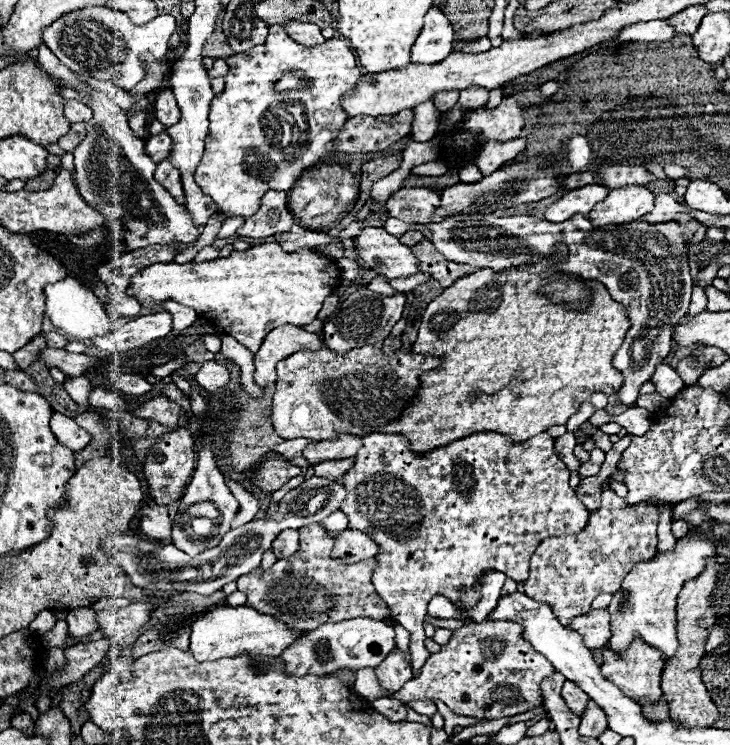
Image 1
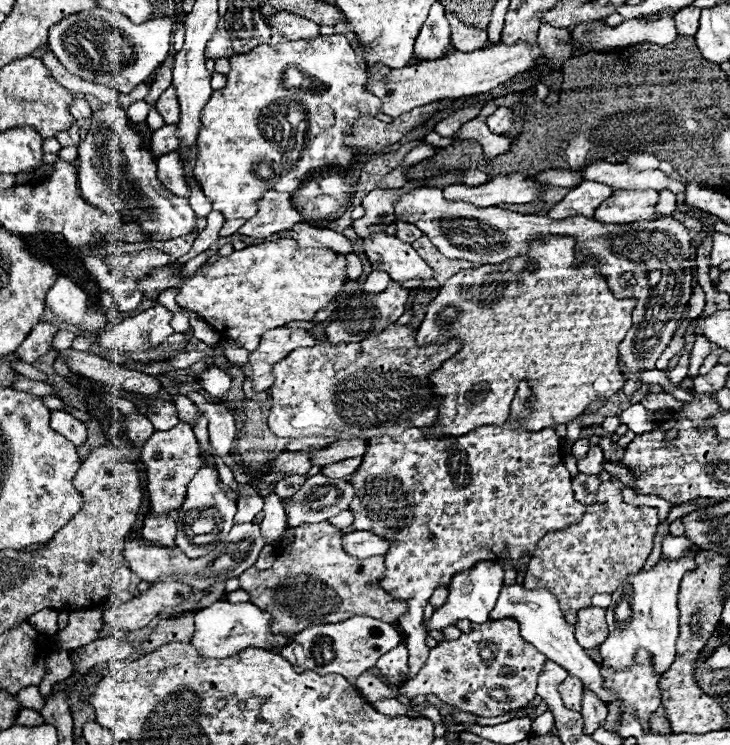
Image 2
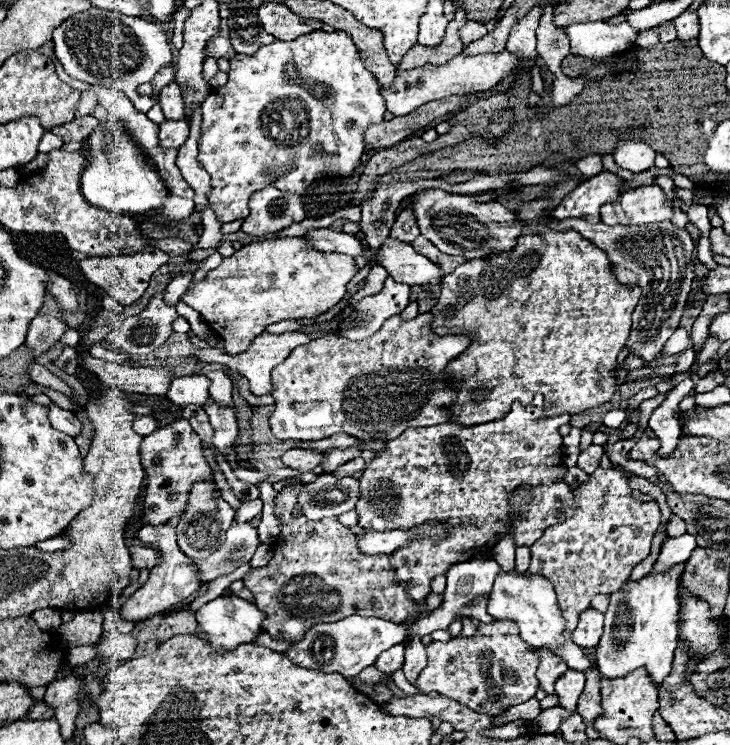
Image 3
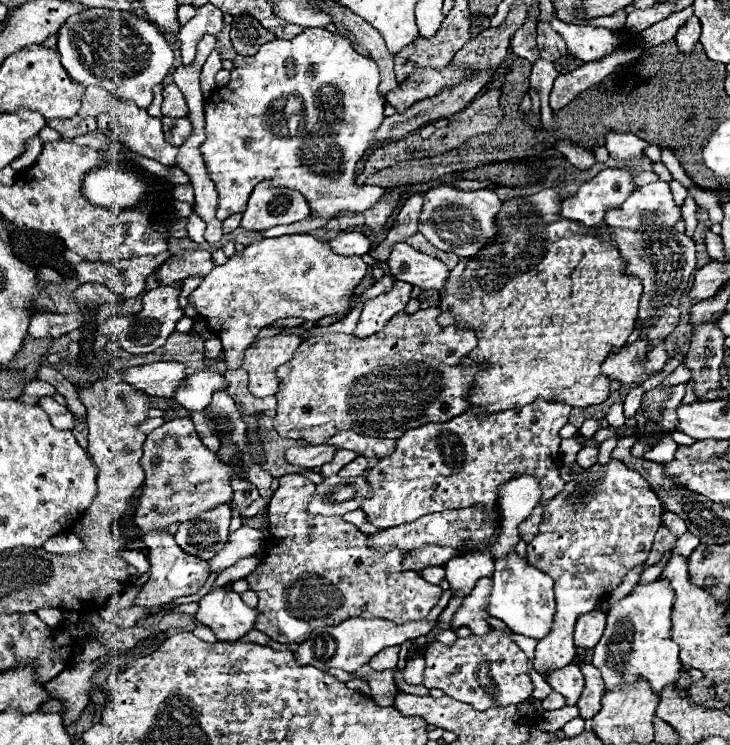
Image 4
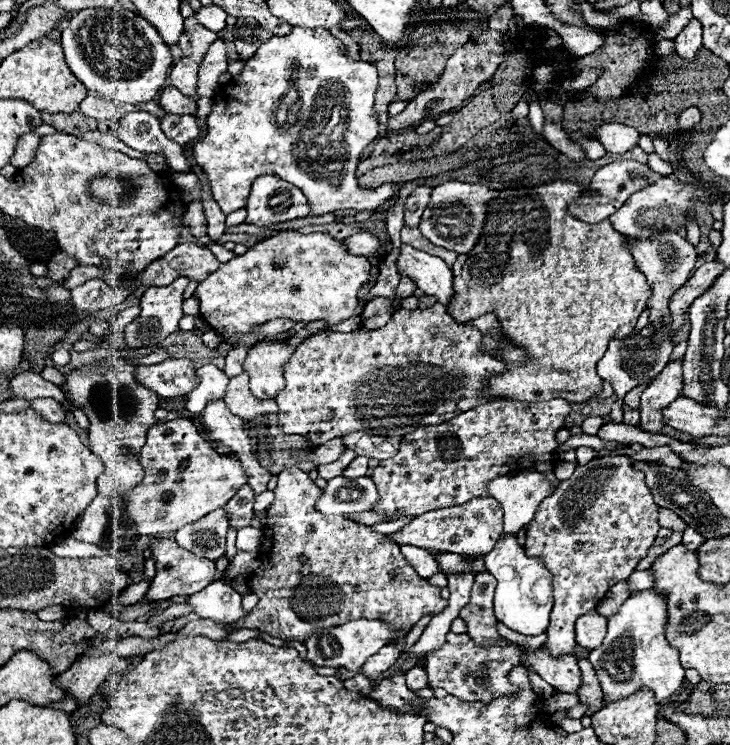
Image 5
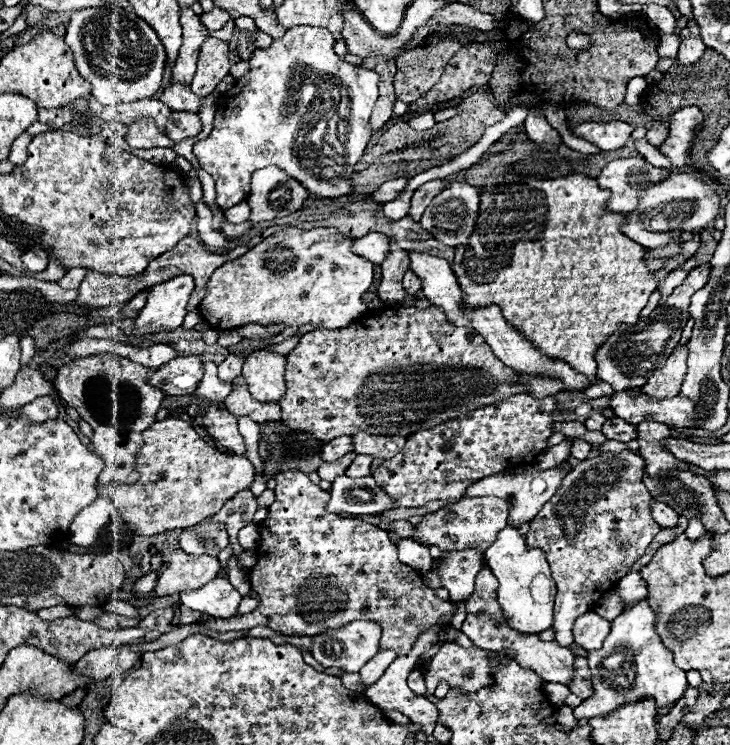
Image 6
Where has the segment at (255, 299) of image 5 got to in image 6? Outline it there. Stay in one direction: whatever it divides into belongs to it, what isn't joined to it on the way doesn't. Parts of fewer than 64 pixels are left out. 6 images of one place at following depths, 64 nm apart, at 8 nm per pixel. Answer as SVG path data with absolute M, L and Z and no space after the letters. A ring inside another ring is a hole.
M284 228L256 244L244 256L234 258L214 270L206 284L206 296L202 298L202 316L216 330L236 330L244 328L246 324L264 322L284 322L286 326L314 324L328 330L344 328L352 320L366 314L368 306L360 300L360 296L370 288L374 274L374 264L362 260L362 256L354 254L350 246L352 238L338 234L336 228Z

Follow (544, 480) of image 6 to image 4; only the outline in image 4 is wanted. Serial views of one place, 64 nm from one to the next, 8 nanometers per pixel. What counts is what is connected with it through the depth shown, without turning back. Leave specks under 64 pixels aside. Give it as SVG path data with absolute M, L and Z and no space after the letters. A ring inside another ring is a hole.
M520 476L500 486L502 530L492 546L492 556L504 556L508 548L518 544L518 524L526 520L540 500L538 482L532 476Z

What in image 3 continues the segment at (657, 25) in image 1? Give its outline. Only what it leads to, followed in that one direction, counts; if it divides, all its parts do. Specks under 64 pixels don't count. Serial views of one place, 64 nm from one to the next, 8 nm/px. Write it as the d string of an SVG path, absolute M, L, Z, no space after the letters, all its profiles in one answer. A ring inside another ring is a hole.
M600 20L572 24L564 30L570 38L572 54L578 54L584 58L604 58L604 56L622 52L630 44L634 44L640 34L640 30L632 28L630 22L610 26ZM660 24L660 26L656 26L654 28L656 30L656 34L658 34L658 38L660 38L660 42L672 42L672 40L676 40L678 36L676 36L676 28L672 26L672 24Z

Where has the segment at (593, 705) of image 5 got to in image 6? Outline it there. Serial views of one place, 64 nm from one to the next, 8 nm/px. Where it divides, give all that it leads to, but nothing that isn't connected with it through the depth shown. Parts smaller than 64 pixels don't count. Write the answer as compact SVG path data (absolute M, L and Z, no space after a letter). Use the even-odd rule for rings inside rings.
M576 656L574 680L570 684L570 692L580 696L582 700L592 696L592 674L590 674L590 668L588 668L588 660L582 658L582 656Z

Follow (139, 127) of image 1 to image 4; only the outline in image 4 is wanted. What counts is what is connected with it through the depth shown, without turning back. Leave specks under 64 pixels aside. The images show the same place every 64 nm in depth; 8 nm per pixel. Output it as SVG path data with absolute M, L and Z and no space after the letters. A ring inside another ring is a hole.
M88 8L68 18L56 36L62 66L72 80L116 92L122 100L130 100L144 110L152 104L150 88L162 84L174 62L170 44L152 22L120 10Z

